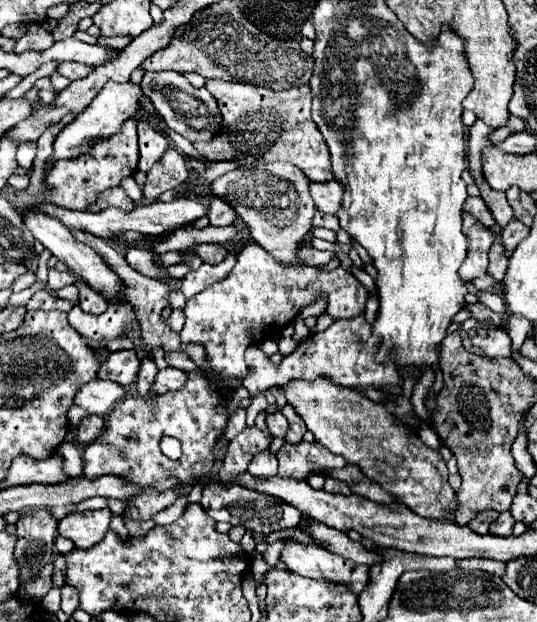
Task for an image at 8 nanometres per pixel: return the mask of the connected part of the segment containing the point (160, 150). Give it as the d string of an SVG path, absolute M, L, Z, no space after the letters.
M147 120L137 122L137 132L139 132L139 170L149 172L149 168L161 160L165 150L169 148L169 142L165 136L155 132Z

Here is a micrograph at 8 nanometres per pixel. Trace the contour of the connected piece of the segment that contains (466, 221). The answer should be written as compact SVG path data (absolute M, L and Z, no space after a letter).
M463 212L463 234L467 236L467 258L459 268L459 276L465 282L471 282L473 278L487 274L487 254L495 240L493 232L485 228L475 216L469 212Z

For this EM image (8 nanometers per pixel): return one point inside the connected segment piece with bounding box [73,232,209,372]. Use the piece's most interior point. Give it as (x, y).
(148, 296)

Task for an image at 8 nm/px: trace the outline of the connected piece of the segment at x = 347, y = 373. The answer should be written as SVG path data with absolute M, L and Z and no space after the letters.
M363 316L351 318L351 320L335 320L333 326L329 326L323 332L311 334L305 338L295 352L283 358L281 364L273 364L265 352L259 350L257 344L249 346L245 350L245 362L249 366L249 376L243 380L243 386L249 390L249 396L255 398L263 394L269 404L276 400L269 388L275 384L287 384L293 379L313 380L315 376L329 376L335 384L341 386L367 386L381 390L383 386L399 386L401 374L397 368L395 358L387 358L385 362L377 362L377 348L381 348L381 338L373 336L371 326L365 322Z

